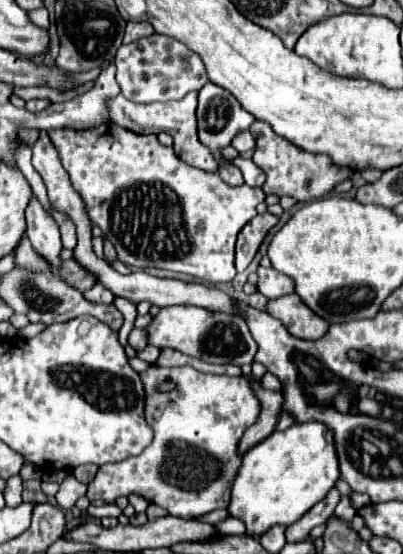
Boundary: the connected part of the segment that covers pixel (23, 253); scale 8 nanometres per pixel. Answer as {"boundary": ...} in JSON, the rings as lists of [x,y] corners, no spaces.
{"boundary":[[[22,238],[20,244],[18,244],[18,248],[16,248],[16,264],[30,266],[34,270],[46,268],[46,262],[38,260],[38,256],[34,256],[34,250],[30,248],[30,244],[26,244],[26,238]]]}

